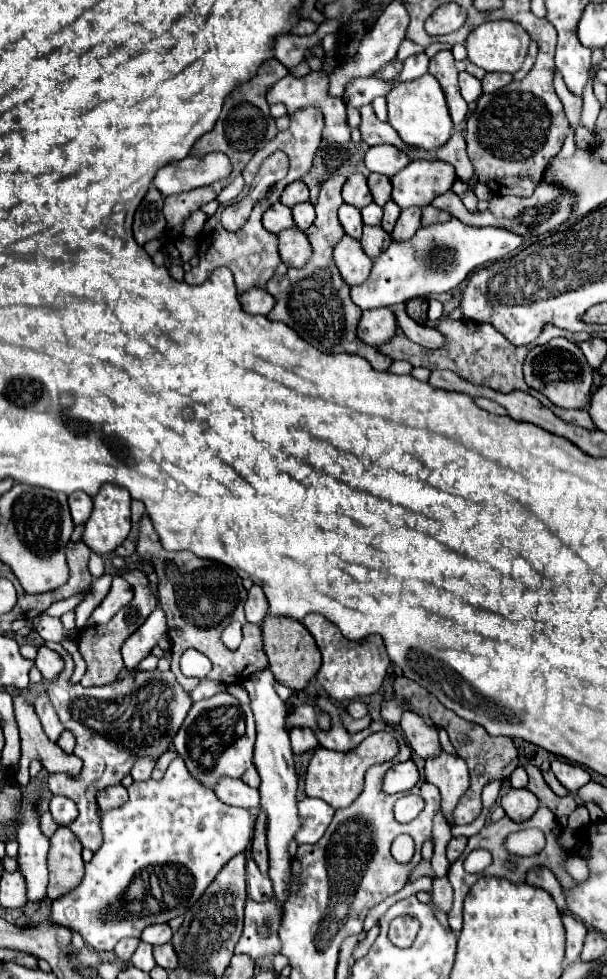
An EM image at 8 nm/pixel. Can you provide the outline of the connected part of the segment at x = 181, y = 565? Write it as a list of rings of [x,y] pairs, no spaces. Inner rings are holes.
[[[149,516],[141,518],[139,526],[139,542],[137,542],[137,554],[141,560],[147,560],[153,564],[155,574],[159,578],[159,606],[163,608],[167,616],[169,626],[169,640],[171,640],[171,672],[175,674],[177,682],[183,686],[183,690],[191,692],[199,678],[187,678],[179,670],[179,658],[185,650],[193,648],[201,654],[205,654],[213,668],[207,674],[209,680],[225,682],[225,684],[237,684],[249,678],[255,670],[267,668],[267,656],[263,652],[263,640],[261,640],[261,628],[247,622],[243,614],[243,606],[247,600],[247,590],[241,584],[241,578],[235,570],[229,566],[223,566],[213,560],[203,560],[191,552],[167,552],[161,546],[161,540],[149,520]],[[233,620],[239,620],[243,626],[243,642],[237,650],[229,650],[225,644],[221,644],[221,632],[225,626]]]

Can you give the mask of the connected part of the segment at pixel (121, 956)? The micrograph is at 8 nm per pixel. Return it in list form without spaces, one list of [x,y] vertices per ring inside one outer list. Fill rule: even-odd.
[[[125,938],[125,940],[121,940],[121,942],[113,948],[117,960],[121,960],[121,962],[129,962],[129,960],[131,960],[131,954],[133,954],[135,948],[137,948],[137,944],[139,944],[137,938]]]

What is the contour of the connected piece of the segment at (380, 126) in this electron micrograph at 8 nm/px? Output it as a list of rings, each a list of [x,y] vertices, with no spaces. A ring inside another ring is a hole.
[[[371,104],[361,106],[359,112],[361,112],[361,126],[359,126],[359,130],[361,130],[363,142],[367,142],[369,146],[375,146],[375,144],[393,144],[397,148],[409,148],[399,138],[395,128],[391,128],[387,122],[379,122],[375,118],[375,112],[373,112]]]

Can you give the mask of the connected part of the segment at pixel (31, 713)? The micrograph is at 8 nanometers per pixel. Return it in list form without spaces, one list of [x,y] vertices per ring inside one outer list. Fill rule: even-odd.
[[[15,694],[13,706],[21,738],[21,758],[14,777],[17,784],[22,787],[28,784],[28,766],[31,760],[39,760],[47,768],[47,772],[65,772],[71,776],[79,774],[83,764],[79,762],[79,758],[63,752],[59,744],[47,738],[33,704],[29,704],[21,694]]]

